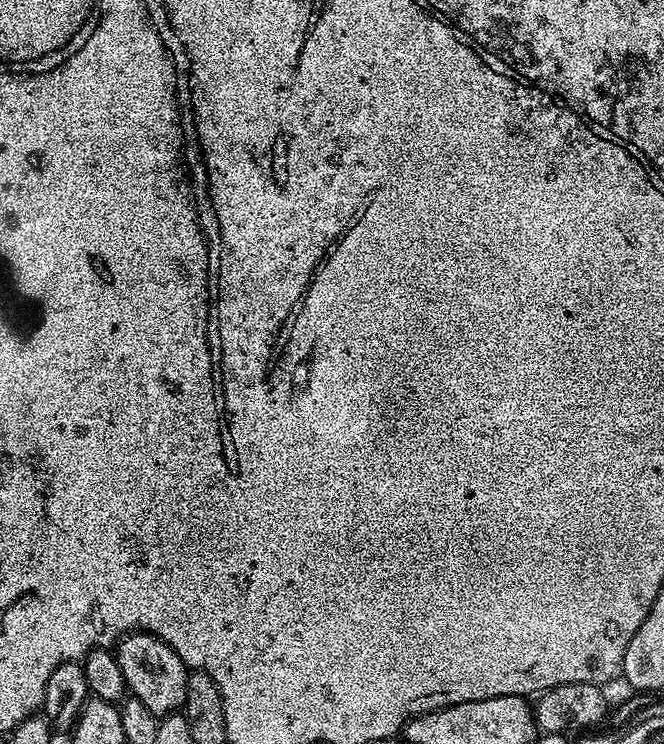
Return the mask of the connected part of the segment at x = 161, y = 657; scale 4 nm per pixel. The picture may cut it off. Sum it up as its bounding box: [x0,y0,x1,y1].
[114,630,190,718]

